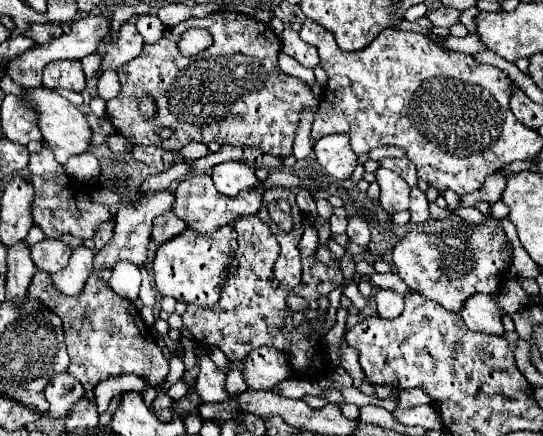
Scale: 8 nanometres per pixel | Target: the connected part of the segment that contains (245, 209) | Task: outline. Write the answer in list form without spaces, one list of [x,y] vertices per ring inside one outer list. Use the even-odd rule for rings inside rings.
[[[193,174],[191,178],[185,178],[179,186],[177,186],[177,192],[175,192],[175,214],[185,220],[185,224],[193,230],[197,230],[199,234],[205,234],[205,232],[213,232],[225,224],[231,224],[233,218],[237,216],[249,216],[249,214],[257,214],[259,208],[261,208],[261,202],[263,202],[263,184],[257,186],[257,188],[251,188],[251,190],[245,190],[241,192],[239,196],[231,198],[231,196],[225,196],[221,192],[217,192],[217,188],[211,184],[211,176],[209,174]]]

